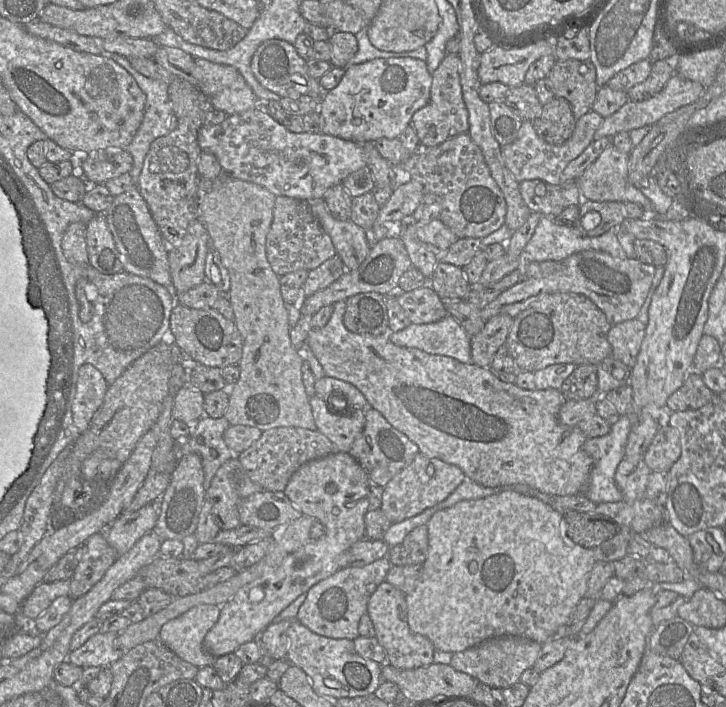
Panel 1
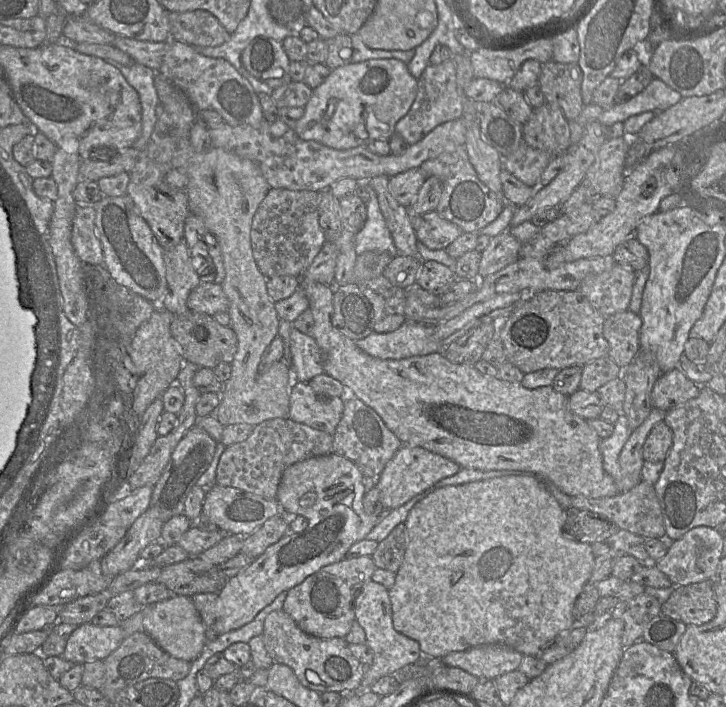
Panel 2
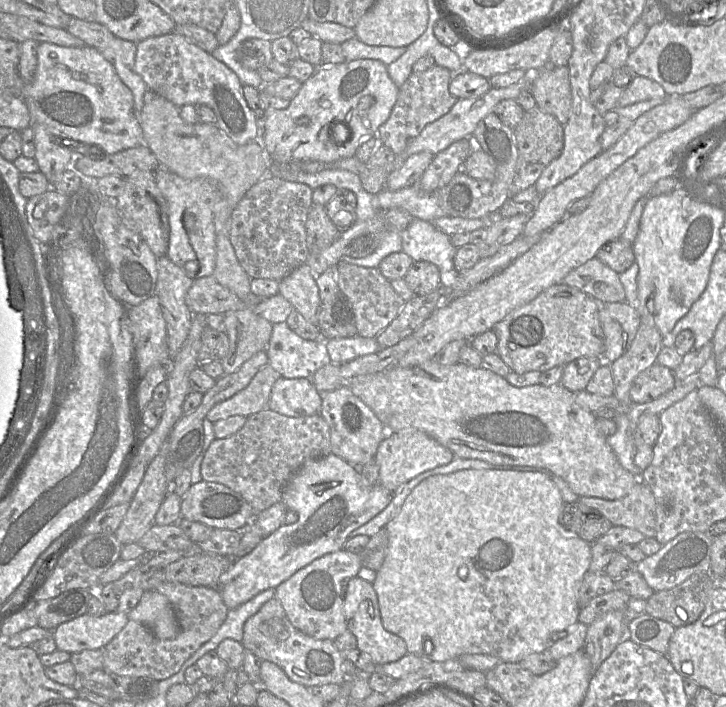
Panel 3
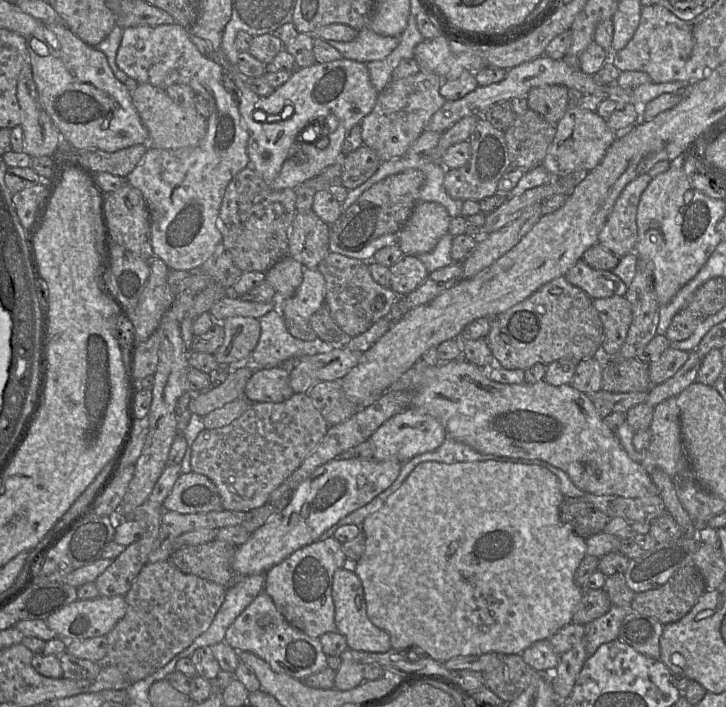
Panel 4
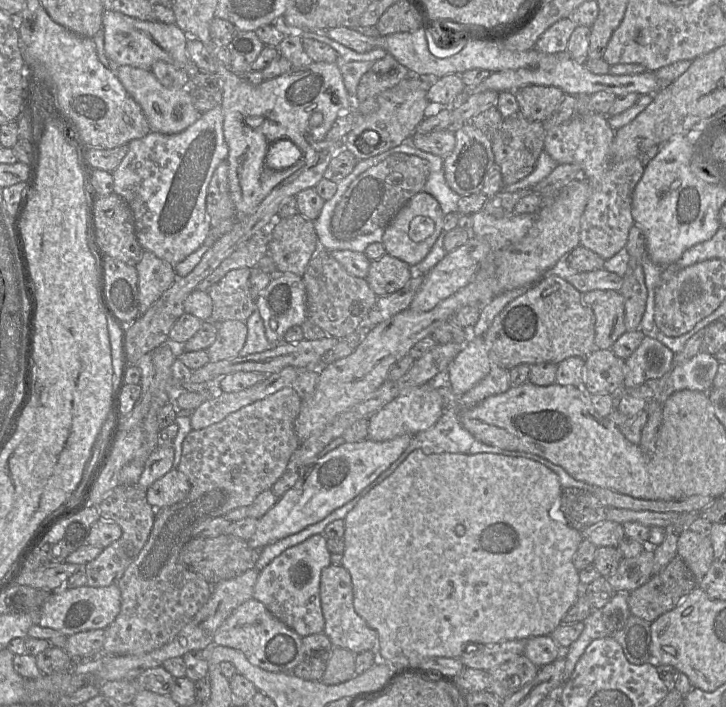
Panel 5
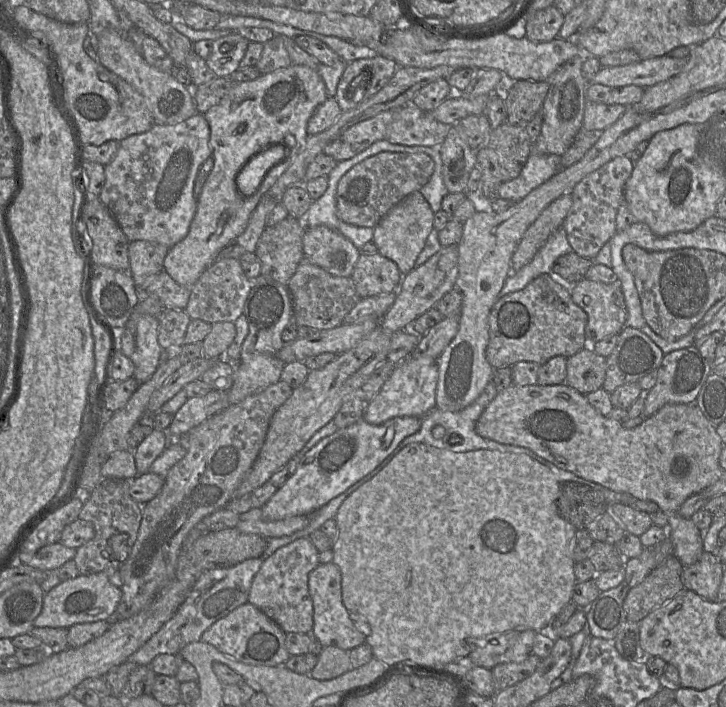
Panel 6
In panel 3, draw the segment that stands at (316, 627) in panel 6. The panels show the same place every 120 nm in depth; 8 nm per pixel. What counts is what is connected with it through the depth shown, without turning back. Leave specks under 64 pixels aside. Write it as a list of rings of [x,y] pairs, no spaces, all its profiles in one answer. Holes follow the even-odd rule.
[[[358,576],[351,578],[346,586],[343,610],[347,629],[357,638],[357,648],[368,653],[375,664],[395,662],[408,654],[406,642],[384,628],[378,597],[371,582]]]

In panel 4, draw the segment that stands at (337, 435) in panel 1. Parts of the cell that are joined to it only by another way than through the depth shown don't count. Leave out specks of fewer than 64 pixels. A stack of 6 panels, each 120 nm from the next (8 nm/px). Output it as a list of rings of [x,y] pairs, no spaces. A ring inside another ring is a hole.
[[[272,367],[254,371],[246,383],[244,396],[250,403],[280,403],[295,392],[289,383],[290,368]]]

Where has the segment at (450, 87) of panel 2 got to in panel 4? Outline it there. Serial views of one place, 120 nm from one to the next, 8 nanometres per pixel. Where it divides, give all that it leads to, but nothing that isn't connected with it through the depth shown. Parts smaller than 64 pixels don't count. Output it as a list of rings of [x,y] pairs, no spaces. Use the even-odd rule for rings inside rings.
[[[427,71],[390,82],[379,91],[373,110],[359,124],[363,145],[374,150],[383,162],[405,156],[432,116],[445,104],[439,92],[442,82],[442,77]]]

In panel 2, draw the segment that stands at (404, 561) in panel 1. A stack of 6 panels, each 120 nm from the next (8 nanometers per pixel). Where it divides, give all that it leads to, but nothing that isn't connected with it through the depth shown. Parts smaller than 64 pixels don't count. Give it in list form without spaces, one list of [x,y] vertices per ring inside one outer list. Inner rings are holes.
[[[405,524],[397,525],[390,534],[378,543],[372,559],[379,569],[397,572],[403,563],[408,545]]]

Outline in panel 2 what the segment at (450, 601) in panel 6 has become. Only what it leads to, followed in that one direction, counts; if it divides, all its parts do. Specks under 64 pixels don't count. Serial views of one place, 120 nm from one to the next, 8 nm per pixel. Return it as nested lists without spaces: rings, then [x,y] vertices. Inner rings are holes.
[[[507,475],[500,477],[493,477],[489,479],[483,479],[479,481],[474,481],[461,485],[448,485],[444,487],[437,488],[431,493],[426,495],[423,499],[418,501],[413,508],[410,510],[407,519],[405,520],[405,526],[407,528],[408,534],[408,545],[405,551],[405,556],[402,565],[396,572],[396,579],[394,585],[389,589],[389,596],[392,606],[392,619],[393,627],[399,633],[417,641],[419,643],[421,652],[426,657],[433,658],[443,658],[445,655],[451,652],[458,652],[476,647],[479,645],[486,644],[503,644],[513,648],[514,650],[522,653],[523,655],[535,656],[540,653],[543,649],[548,647],[554,642],[554,640],[561,634],[569,631],[572,627],[576,625],[575,619],[575,603],[580,595],[584,585],[589,581],[591,573],[594,568],[595,556],[593,554],[593,549],[590,544],[582,543],[571,536],[569,536],[564,531],[564,525],[566,521],[566,511],[550,496],[545,492],[547,489],[541,480],[549,480],[543,476],[532,476],[532,475]]]

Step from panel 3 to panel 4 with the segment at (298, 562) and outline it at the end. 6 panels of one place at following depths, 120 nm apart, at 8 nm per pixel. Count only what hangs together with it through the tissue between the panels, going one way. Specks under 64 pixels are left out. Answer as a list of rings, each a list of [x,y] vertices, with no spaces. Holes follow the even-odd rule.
[[[347,455],[335,458],[315,469],[294,490],[285,508],[278,510],[265,524],[250,534],[248,540],[235,550],[232,567],[242,577],[265,574],[298,549],[323,539],[324,533],[353,511],[367,505],[387,490],[399,475],[402,463],[398,461],[377,461],[374,458],[358,458]]]

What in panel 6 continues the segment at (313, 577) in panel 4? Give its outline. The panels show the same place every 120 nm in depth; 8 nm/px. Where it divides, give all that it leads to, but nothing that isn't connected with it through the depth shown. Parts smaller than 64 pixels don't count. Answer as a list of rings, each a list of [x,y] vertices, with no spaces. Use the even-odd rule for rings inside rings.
[[[309,538],[297,539],[263,560],[253,578],[248,602],[259,608],[285,633],[312,634],[313,603],[308,589],[308,577],[320,564],[319,553]]]

